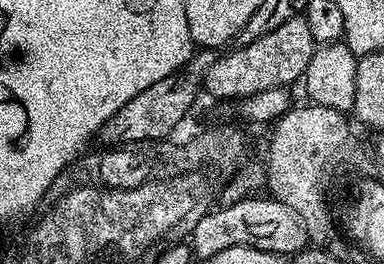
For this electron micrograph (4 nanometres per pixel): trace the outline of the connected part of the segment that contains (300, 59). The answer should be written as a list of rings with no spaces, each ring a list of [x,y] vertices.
[[[295,16],[253,41],[253,45],[224,50],[219,59],[209,65],[203,78],[203,91],[215,99],[238,101],[265,89],[292,86],[291,83],[297,83],[307,71],[316,46],[304,16]]]

